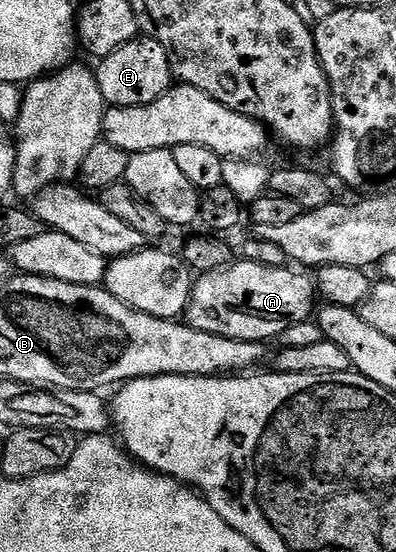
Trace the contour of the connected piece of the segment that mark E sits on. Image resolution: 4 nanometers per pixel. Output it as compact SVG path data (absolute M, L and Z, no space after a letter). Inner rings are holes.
M137 37L122 45L122 49L114 49L110 57L95 64L94 74L98 89L102 89L102 97L108 107L150 105L150 101L158 101L158 97L162 97L162 93L166 93L174 83L168 50L158 41L147 37Z

